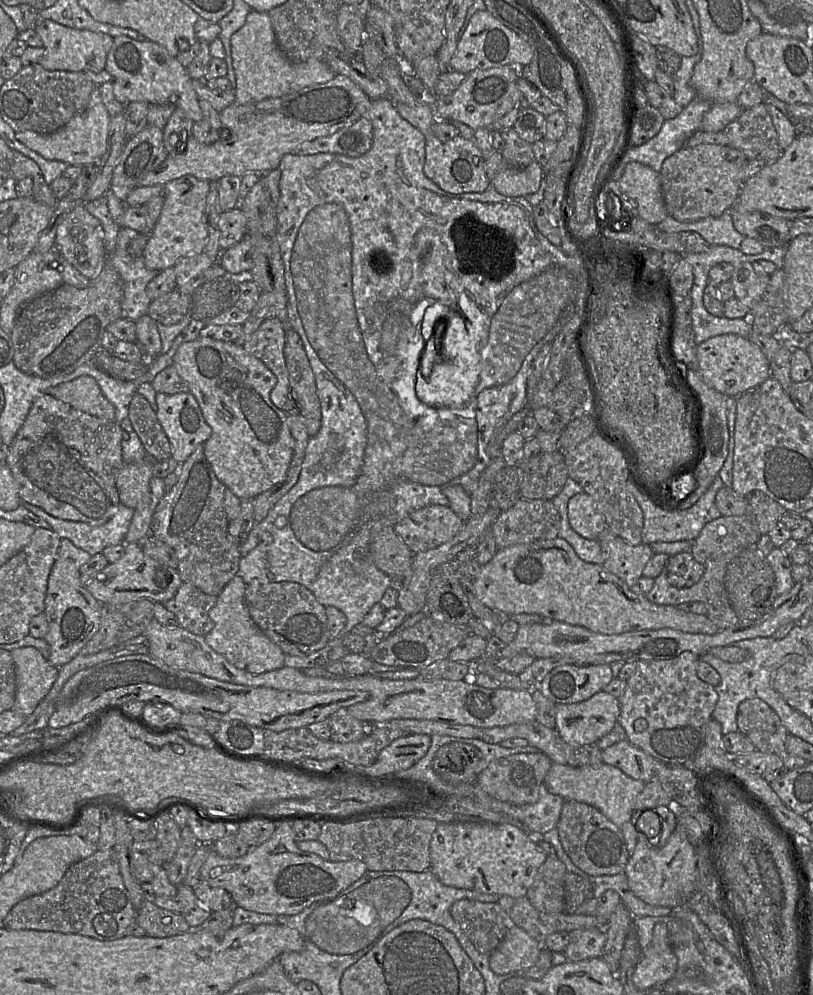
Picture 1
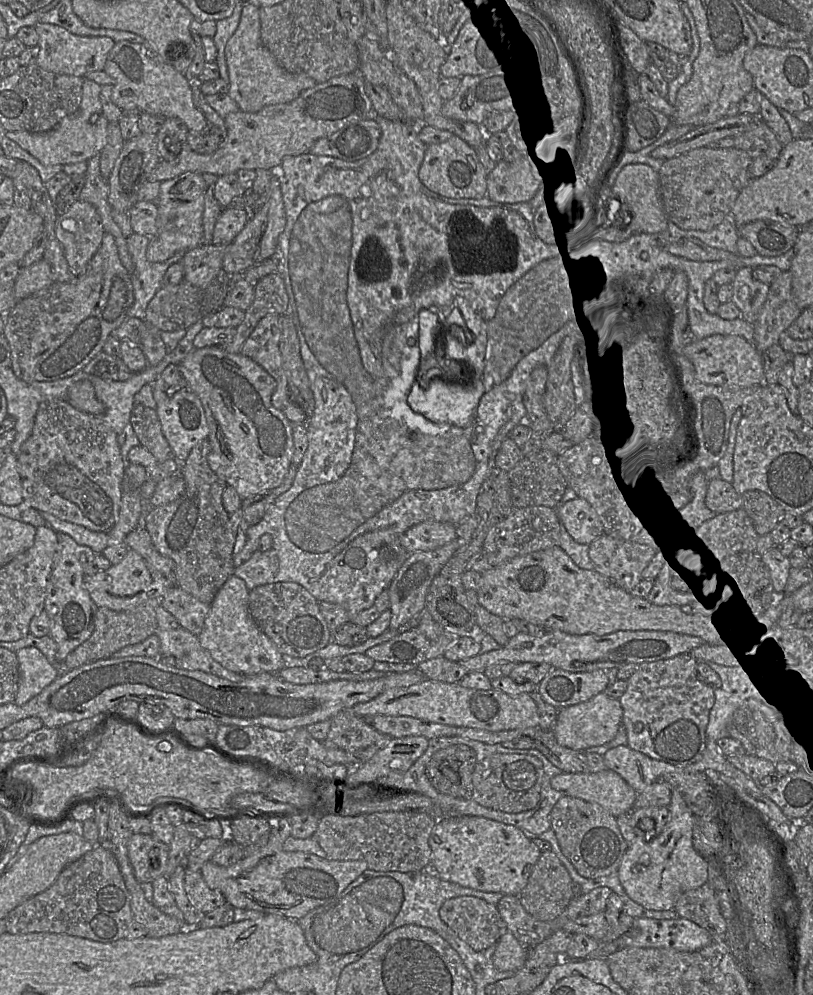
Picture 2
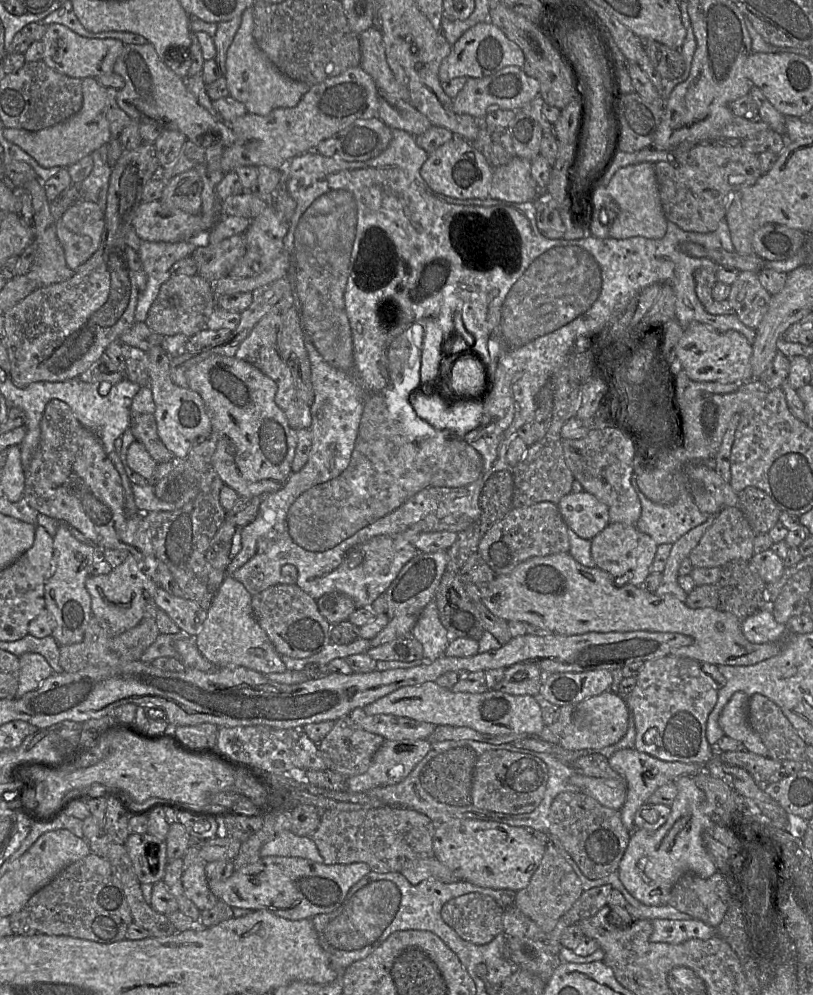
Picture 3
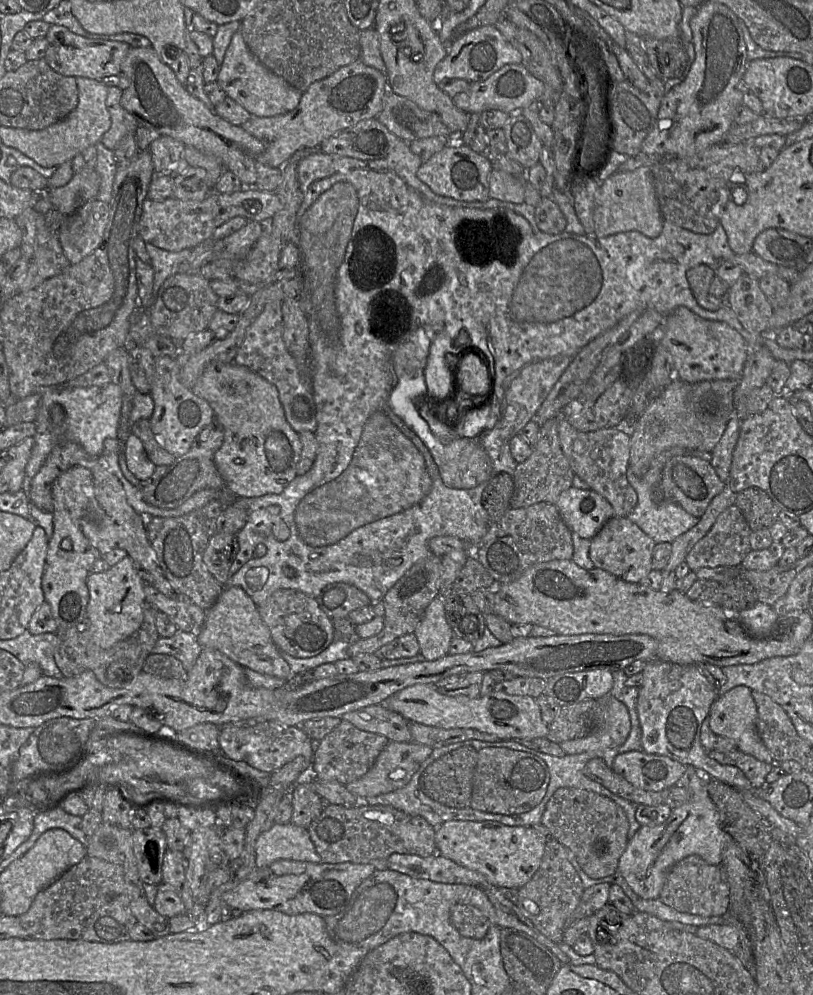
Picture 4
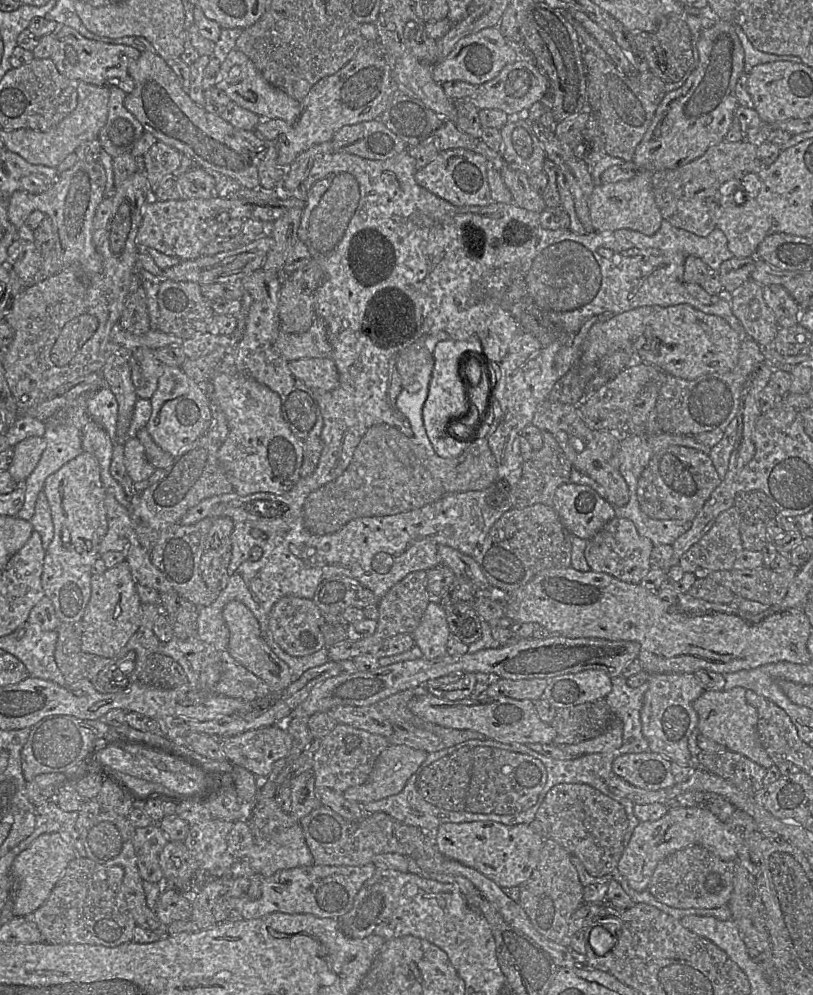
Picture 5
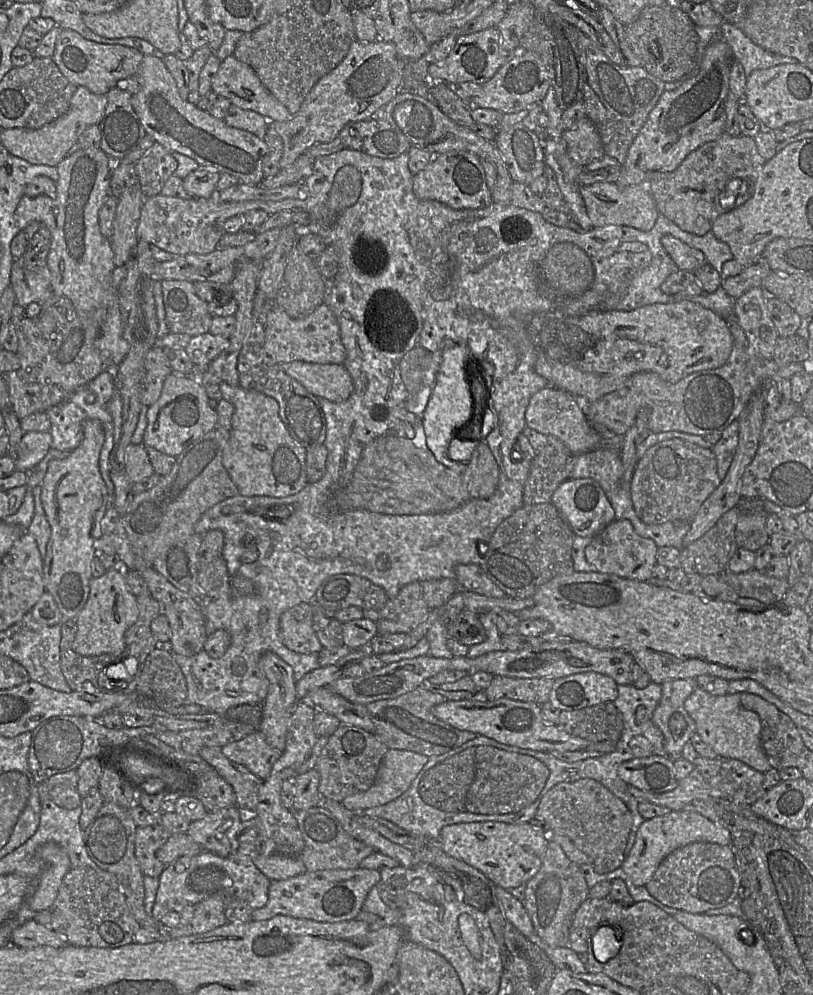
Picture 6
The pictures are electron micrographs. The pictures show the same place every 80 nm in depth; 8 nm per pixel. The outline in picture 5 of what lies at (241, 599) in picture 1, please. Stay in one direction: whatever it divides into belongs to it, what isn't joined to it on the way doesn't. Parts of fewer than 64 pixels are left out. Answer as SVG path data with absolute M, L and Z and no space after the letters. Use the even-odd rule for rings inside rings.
M233 600L224 607L223 618L229 629L227 650L230 655L254 675L264 680L269 686L270 694L281 694L293 681L291 670L264 640L259 622L251 610L242 602Z

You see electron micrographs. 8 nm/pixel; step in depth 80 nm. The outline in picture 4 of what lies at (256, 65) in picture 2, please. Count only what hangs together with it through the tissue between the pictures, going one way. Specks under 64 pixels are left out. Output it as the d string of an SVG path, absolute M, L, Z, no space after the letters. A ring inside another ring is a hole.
M240 31L236 32L226 51L216 81L227 96L244 107L252 116L274 117L294 110L303 93L289 85L283 78L267 69L251 53Z

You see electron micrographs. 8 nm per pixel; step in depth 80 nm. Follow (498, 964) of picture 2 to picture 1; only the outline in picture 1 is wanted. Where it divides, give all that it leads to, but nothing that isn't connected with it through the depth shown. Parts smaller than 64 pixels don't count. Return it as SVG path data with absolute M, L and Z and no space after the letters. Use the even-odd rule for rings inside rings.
M513 925L490 954L490 969L498 975L524 971L537 962L542 948L542 943Z

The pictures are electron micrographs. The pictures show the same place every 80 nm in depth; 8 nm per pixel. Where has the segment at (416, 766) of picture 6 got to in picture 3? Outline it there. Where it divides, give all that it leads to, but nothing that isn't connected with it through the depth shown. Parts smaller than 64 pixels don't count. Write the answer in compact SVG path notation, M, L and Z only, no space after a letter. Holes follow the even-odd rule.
M427 739L385 740L375 753L368 769L363 774L346 778L347 791L366 793L376 787L393 785L403 781L430 750Z

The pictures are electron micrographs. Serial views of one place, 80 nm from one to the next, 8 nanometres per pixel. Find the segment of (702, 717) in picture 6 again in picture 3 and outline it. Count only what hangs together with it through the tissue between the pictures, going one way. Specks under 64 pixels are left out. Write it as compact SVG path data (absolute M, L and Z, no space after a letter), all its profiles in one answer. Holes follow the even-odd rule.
M735 692L723 707L718 723L724 735L740 741L745 750L767 757L767 748L747 721L749 700L744 692Z

